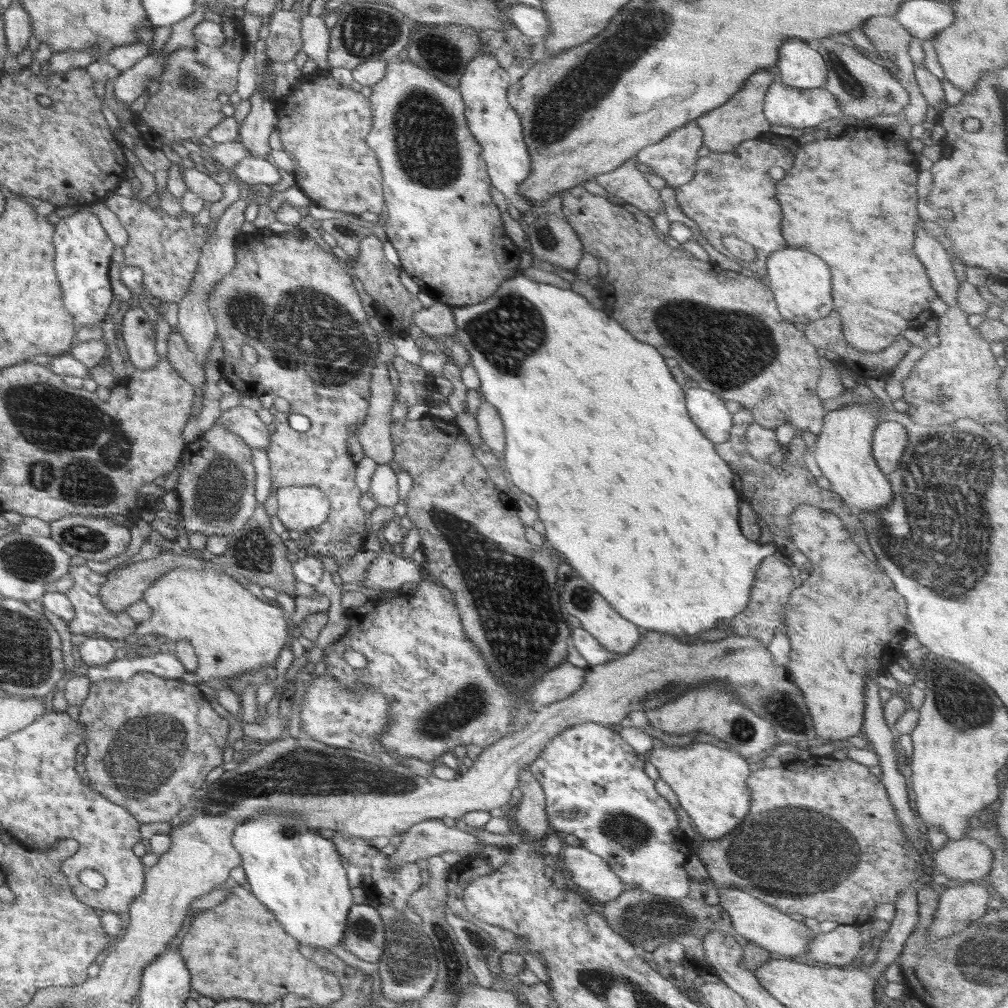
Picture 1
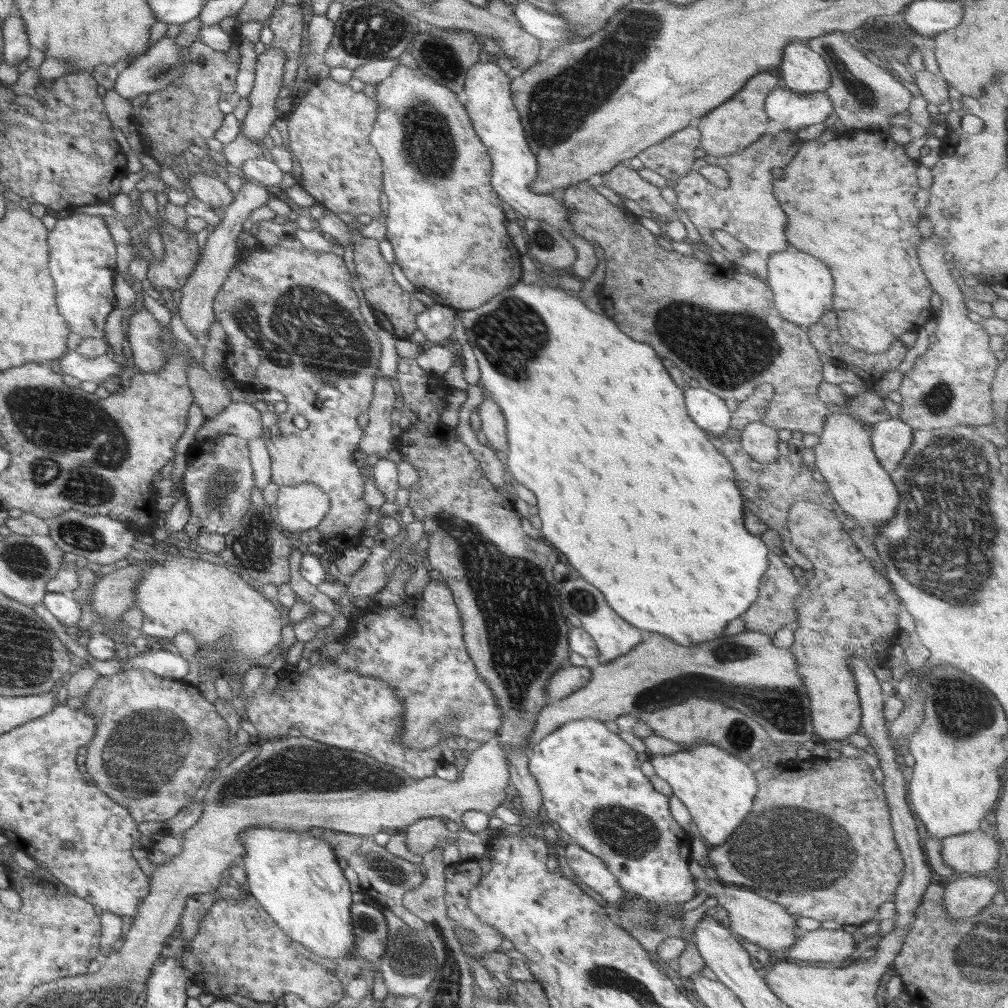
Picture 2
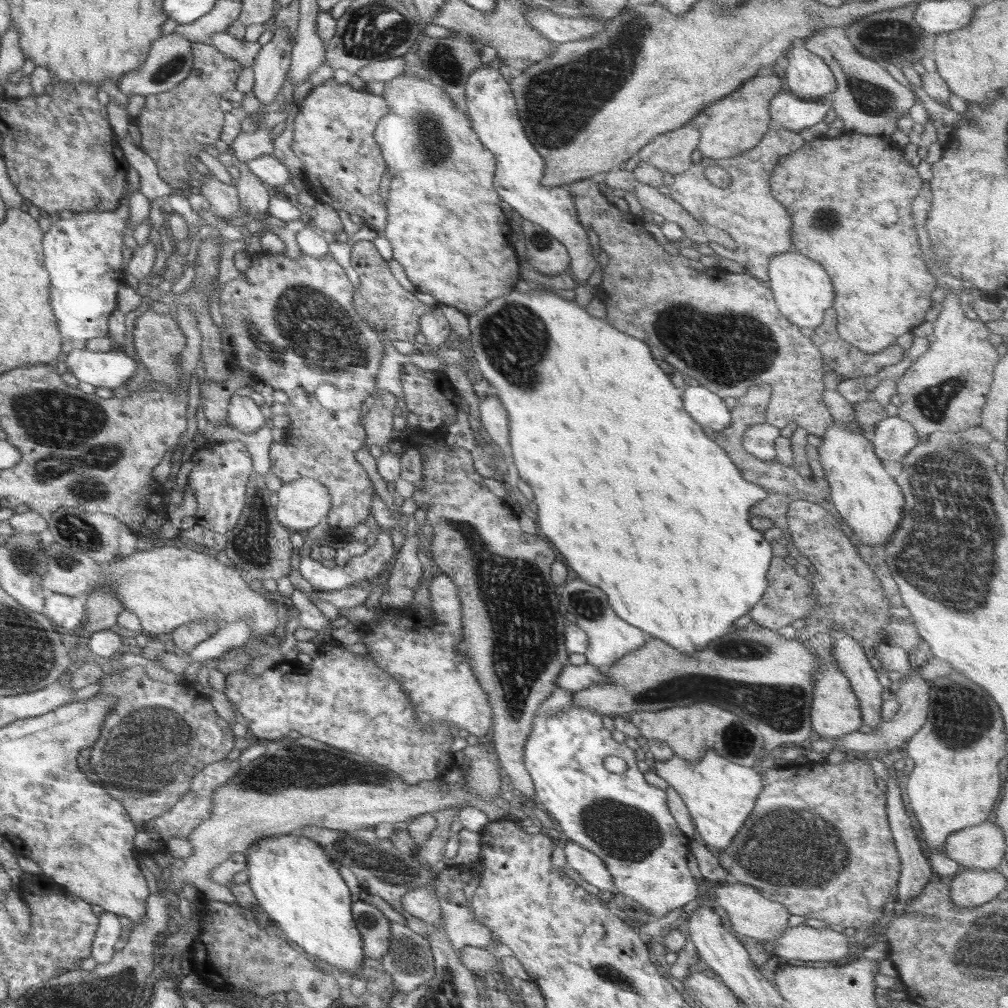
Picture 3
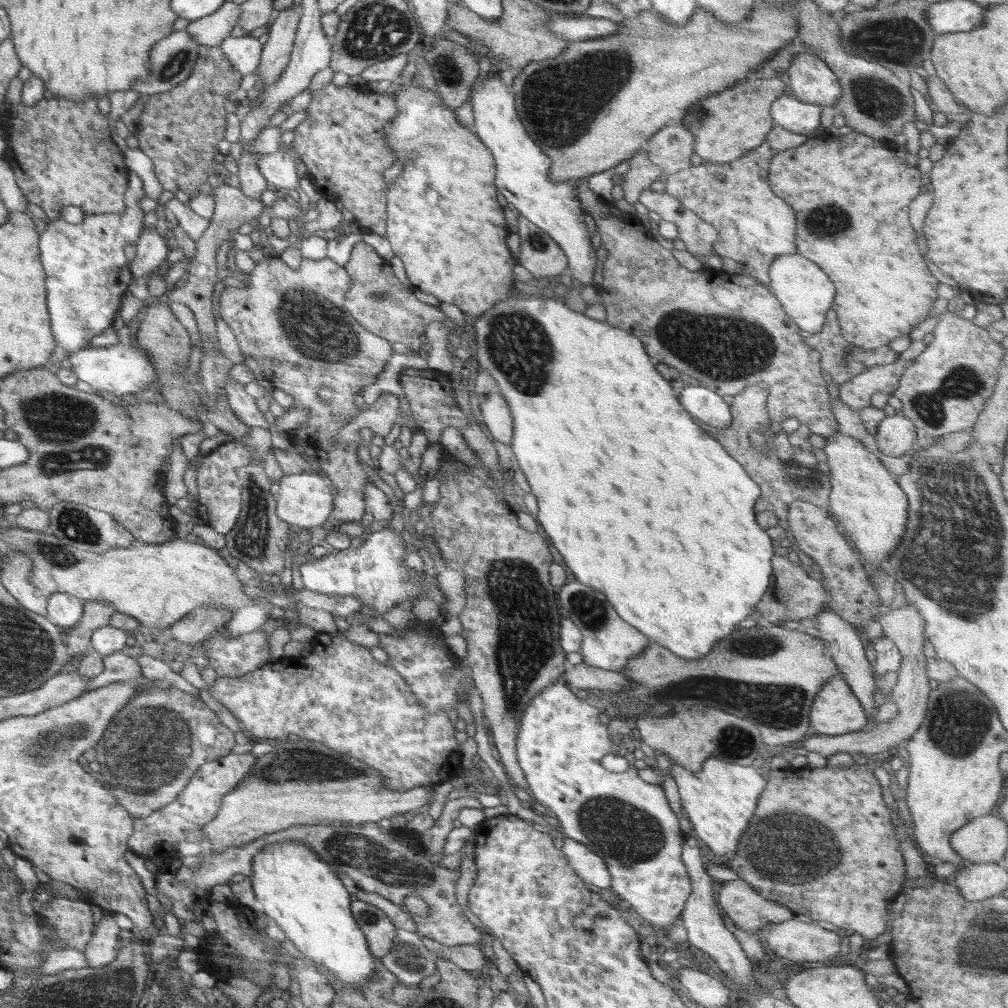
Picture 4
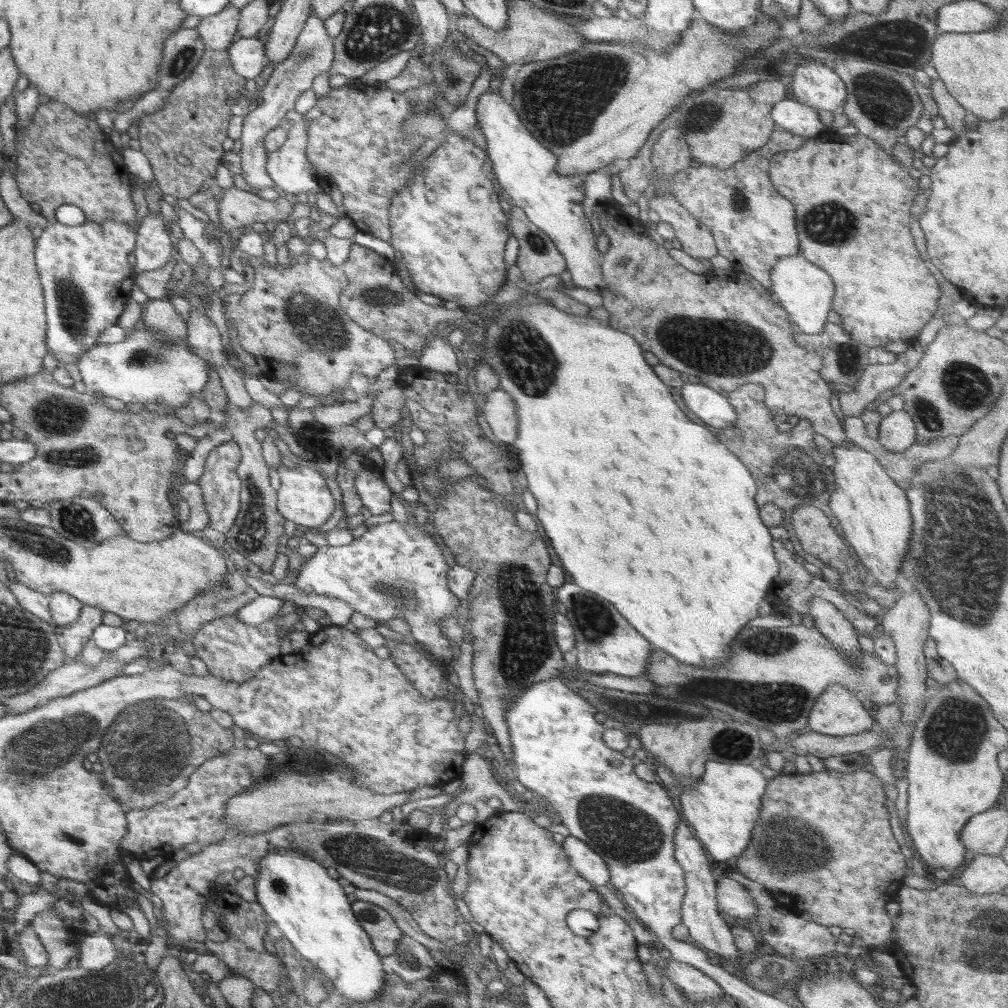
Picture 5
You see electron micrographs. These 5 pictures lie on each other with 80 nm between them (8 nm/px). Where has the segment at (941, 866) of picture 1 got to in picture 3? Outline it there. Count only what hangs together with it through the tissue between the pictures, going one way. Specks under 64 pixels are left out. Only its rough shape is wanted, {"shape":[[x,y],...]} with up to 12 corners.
{"shape":[[987,819],[951,834],[944,854],[967,869],[997,868],[1003,830]]}

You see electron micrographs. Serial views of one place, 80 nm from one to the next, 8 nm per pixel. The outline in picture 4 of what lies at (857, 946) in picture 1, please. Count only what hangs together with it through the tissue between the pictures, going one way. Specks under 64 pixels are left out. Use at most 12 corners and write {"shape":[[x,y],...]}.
{"shape":[[791,920],[764,929],[765,947],[794,962],[830,960],[840,936]]}

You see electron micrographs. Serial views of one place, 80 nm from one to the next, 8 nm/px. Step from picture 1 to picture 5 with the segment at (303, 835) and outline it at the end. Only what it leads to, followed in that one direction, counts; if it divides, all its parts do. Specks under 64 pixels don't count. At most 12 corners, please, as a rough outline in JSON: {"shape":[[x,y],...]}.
{"shape":[[300,851],[260,859],[257,902],[353,1003],[386,973],[346,892]]}

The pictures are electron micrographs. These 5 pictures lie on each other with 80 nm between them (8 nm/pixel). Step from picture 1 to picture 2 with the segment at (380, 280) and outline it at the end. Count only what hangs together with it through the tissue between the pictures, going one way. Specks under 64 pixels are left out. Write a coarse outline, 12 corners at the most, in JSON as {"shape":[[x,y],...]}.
{"shape":[[357,239],[354,264],[374,312],[409,338],[427,307],[394,280],[379,240]]}

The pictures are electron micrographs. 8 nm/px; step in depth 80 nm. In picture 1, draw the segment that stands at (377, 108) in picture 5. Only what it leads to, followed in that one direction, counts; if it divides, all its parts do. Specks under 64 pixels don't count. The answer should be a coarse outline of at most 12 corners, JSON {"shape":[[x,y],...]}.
{"shape":[[331,75],[275,103],[313,204],[385,208],[369,98]]}

